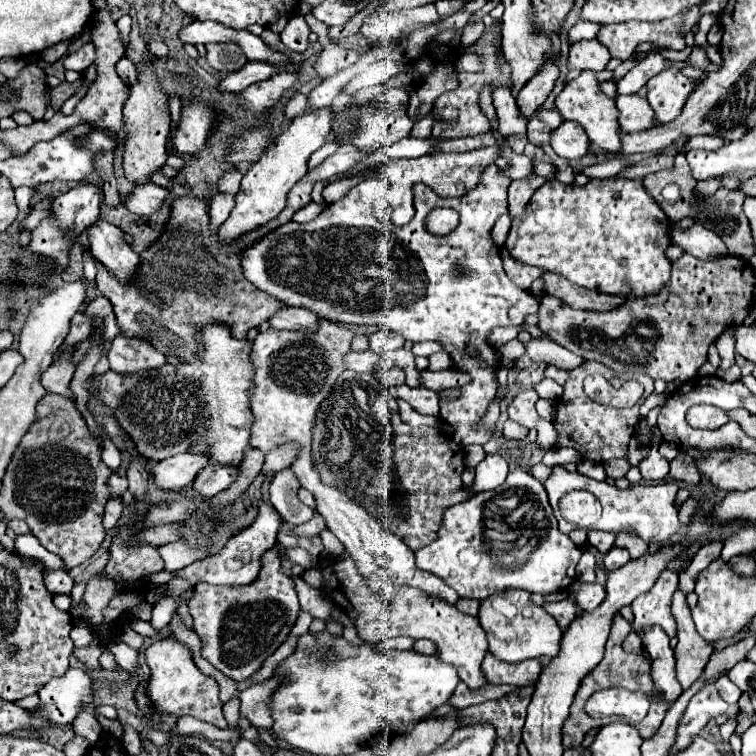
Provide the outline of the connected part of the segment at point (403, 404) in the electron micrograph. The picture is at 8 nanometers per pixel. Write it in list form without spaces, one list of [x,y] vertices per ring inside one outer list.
[[[398,398],[398,406],[400,406],[400,416],[402,416],[402,420],[404,420],[406,424],[410,424],[410,426],[416,426],[416,424],[432,424],[430,418],[420,416],[418,412],[414,412],[414,408],[412,408],[406,400],[400,400],[400,398]]]

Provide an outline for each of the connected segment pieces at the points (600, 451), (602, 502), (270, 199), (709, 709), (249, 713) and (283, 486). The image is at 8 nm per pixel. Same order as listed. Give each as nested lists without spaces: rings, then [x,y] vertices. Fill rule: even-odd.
[[[590,360],[578,366],[576,370],[570,372],[570,380],[564,384],[564,392],[556,402],[556,416],[552,420],[554,428],[558,430],[558,446],[570,446],[580,452],[580,456],[592,460],[592,462],[606,462],[610,458],[626,458],[628,456],[628,444],[632,434],[636,432],[636,426],[640,422],[638,408],[640,404],[652,394],[654,390],[654,381],[646,374],[634,374],[628,371],[624,372],[619,378],[614,376],[614,372],[608,367]],[[588,374],[602,374],[607,380],[610,380],[614,386],[620,386],[626,380],[636,380],[644,387],[642,400],[636,402],[632,408],[612,408],[612,406],[602,406],[594,400],[590,400],[584,394],[584,378]]]
[[[554,466],[544,486],[550,498],[550,506],[564,532],[572,532],[576,528],[582,530],[598,528],[606,532],[634,528],[646,542],[664,542],[680,528],[678,508],[674,506],[674,496],[678,492],[676,482],[658,486],[636,484],[626,490],[618,490],[608,482],[596,482],[584,474],[568,472],[564,466]]]
[[[330,108],[308,112],[290,120],[290,126],[278,136],[278,144],[274,144],[274,148],[270,148],[270,152],[266,152],[266,156],[262,156],[262,160],[246,172],[242,188],[236,194],[236,206],[230,212],[228,220],[220,226],[220,240],[228,242],[230,238],[238,238],[240,234],[250,232],[276,218],[284,210],[288,192],[306,174],[306,162],[310,154],[326,144],[326,136],[330,134],[330,122]]]
[[[714,678],[714,680],[709,680],[706,683],[706,686],[690,700],[690,704],[688,704],[688,708],[686,708],[686,712],[684,712],[684,716],[682,716],[682,720],[680,720],[680,726],[678,726],[678,738],[676,738],[676,744],[672,746],[672,750],[670,750],[670,754],[674,754],[674,752],[678,752],[678,748],[684,748],[686,746],[686,742],[690,740],[690,736],[694,736],[694,734],[698,734],[700,732],[700,728],[704,726],[704,722],[708,722],[712,716],[726,716],[728,720],[736,720],[738,718],[738,712],[740,712],[740,708],[738,708],[738,704],[726,704],[724,700],[720,696],[718,696],[718,691],[715,688],[715,682],[718,678]]]
[[[274,678],[260,682],[260,684],[252,684],[248,690],[244,690],[240,694],[240,716],[248,718],[248,722],[254,728],[264,728],[268,730],[272,726],[272,716],[268,710],[268,702],[270,702],[270,684],[274,684]]]
[[[290,468],[278,472],[269,488],[270,500],[284,520],[281,531],[287,535],[293,535],[296,526],[308,522],[314,516],[314,512],[298,500],[298,488],[300,484],[294,480],[294,476],[290,476]]]

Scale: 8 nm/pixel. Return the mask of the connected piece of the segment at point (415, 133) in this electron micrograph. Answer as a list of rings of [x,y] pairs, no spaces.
[[[432,116],[422,118],[418,124],[414,124],[414,128],[410,130],[410,136],[412,136],[412,138],[426,138],[426,136],[430,134],[430,130],[432,130],[432,124],[434,124]]]

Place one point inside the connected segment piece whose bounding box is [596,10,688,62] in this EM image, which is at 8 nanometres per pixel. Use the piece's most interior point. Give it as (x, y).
(622, 39)

